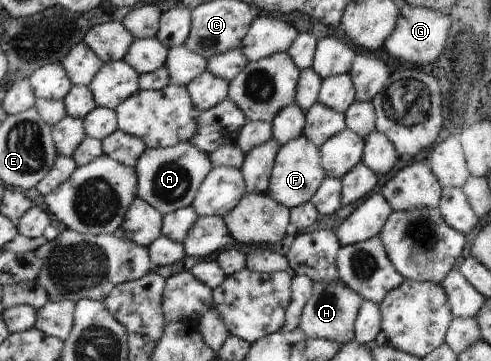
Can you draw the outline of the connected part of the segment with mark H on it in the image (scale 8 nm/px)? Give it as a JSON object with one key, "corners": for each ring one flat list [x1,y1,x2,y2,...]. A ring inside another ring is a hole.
{"corners":[[339,280,313,282,310,299,301,313,300,328,307,339,328,339,341,345,355,340,355,322,362,309,363,296]]}

